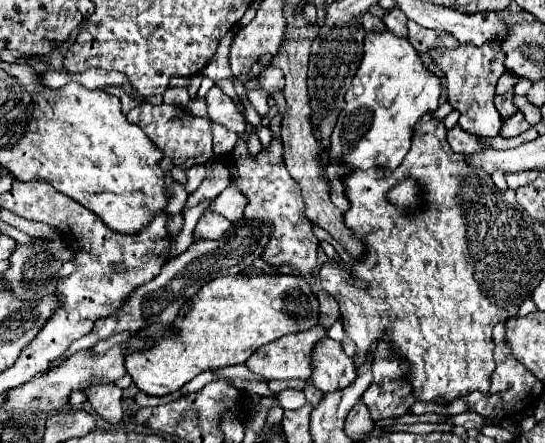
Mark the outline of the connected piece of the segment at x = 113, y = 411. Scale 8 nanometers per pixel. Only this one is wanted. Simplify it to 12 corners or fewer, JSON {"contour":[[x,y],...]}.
{"contour":[[96,384],[84,394],[108,424],[122,422],[122,390]]}

